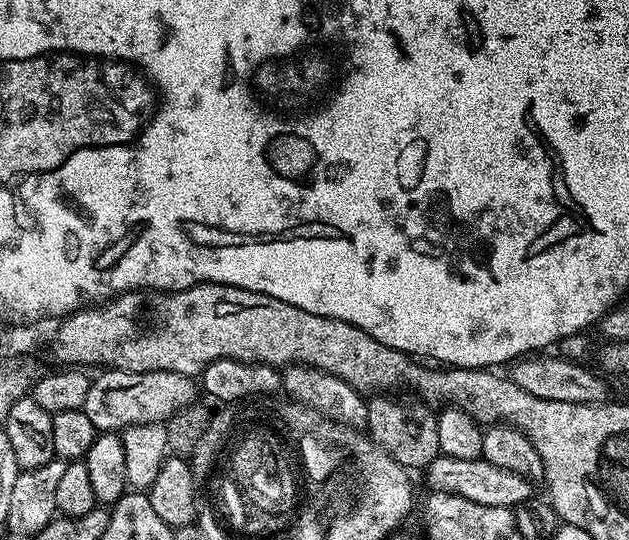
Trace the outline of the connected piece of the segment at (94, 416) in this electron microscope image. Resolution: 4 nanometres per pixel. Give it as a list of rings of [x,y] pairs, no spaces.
[[[106,369],[99,377],[95,376],[88,387],[88,399],[84,399],[83,411],[92,419],[92,423],[103,433],[113,433],[133,425],[161,425],[169,421],[173,413],[179,413],[195,404],[200,389],[195,378],[185,377],[172,371],[124,371],[123,369]]]

